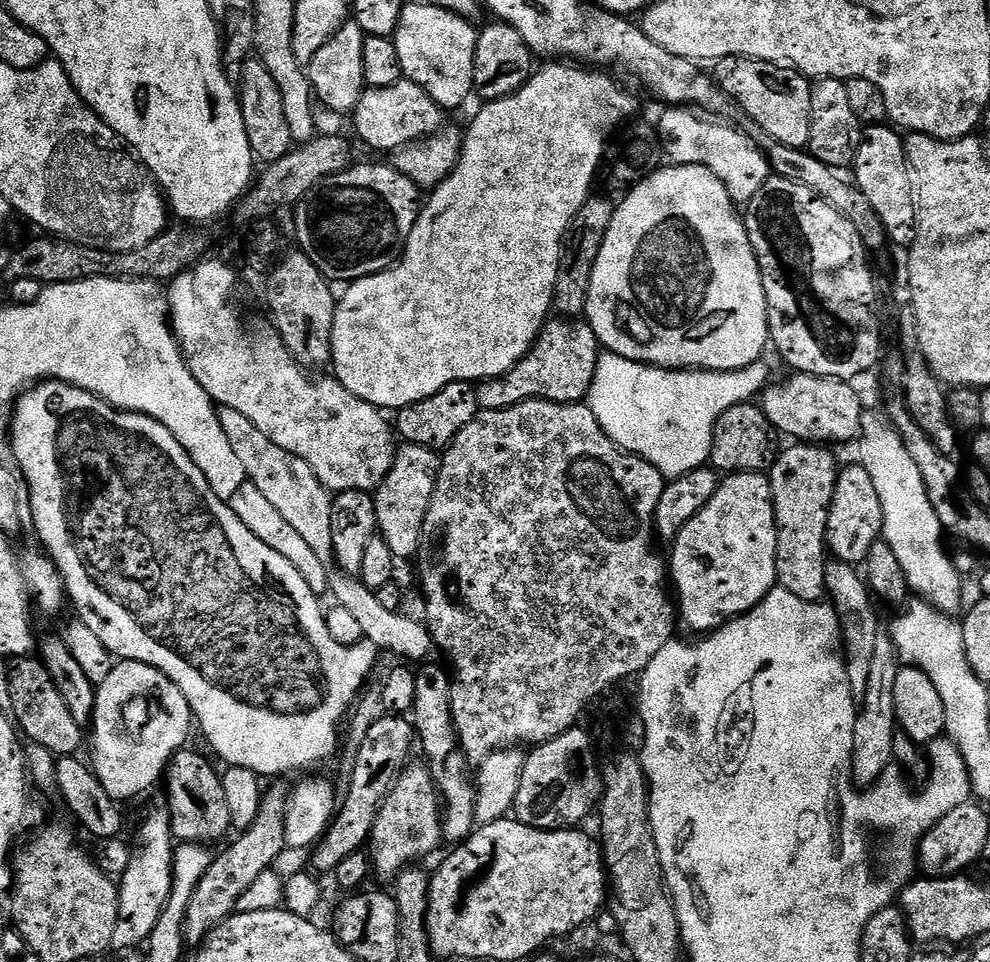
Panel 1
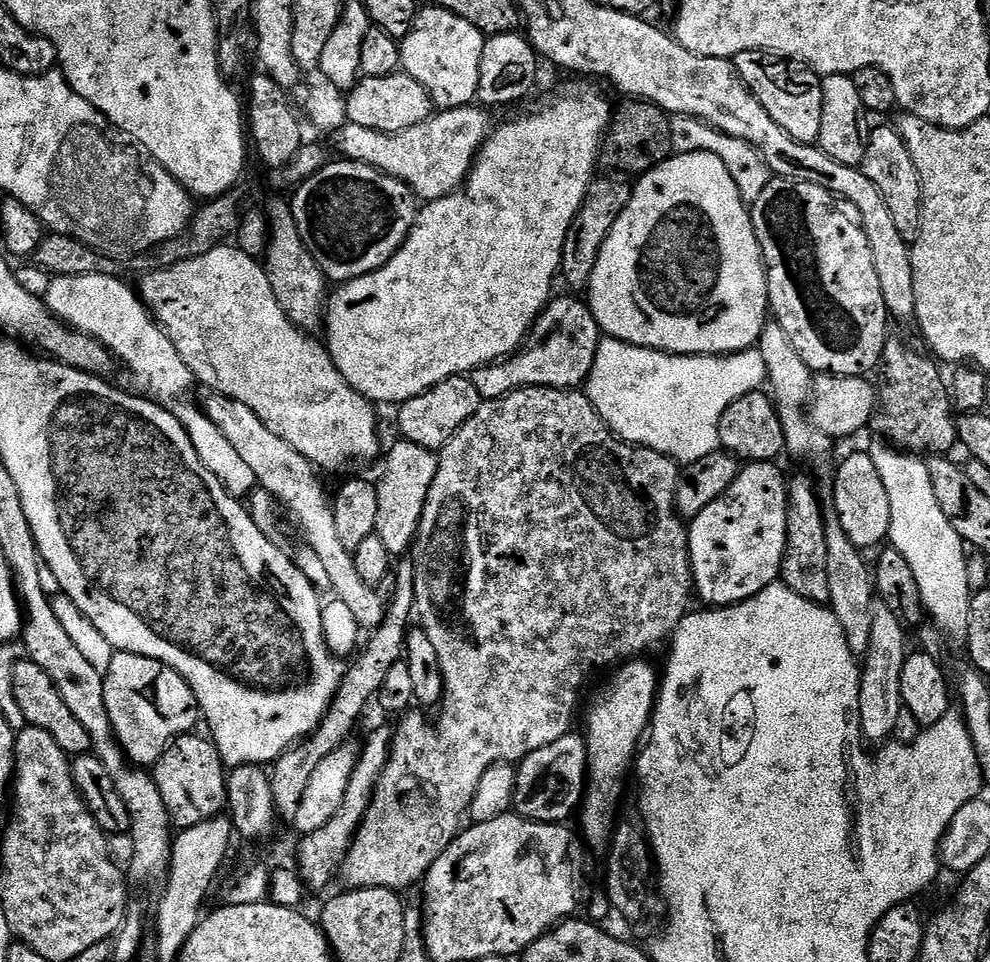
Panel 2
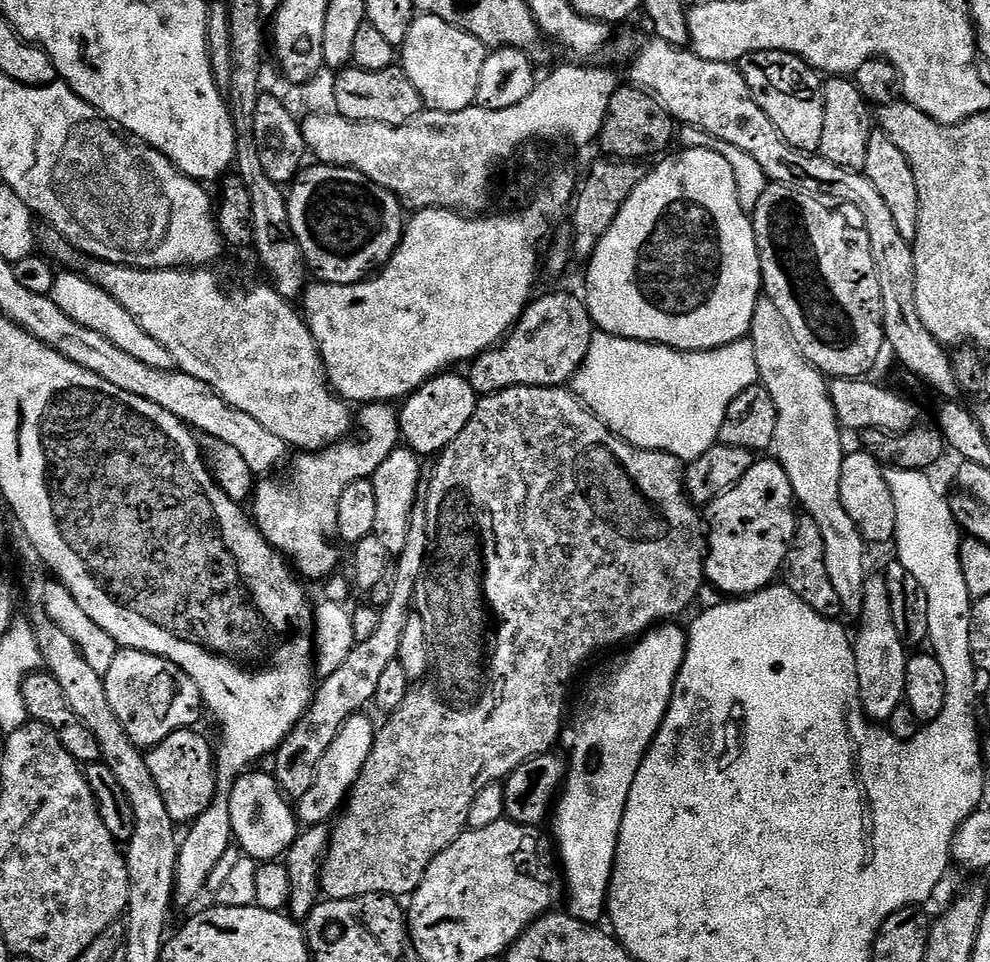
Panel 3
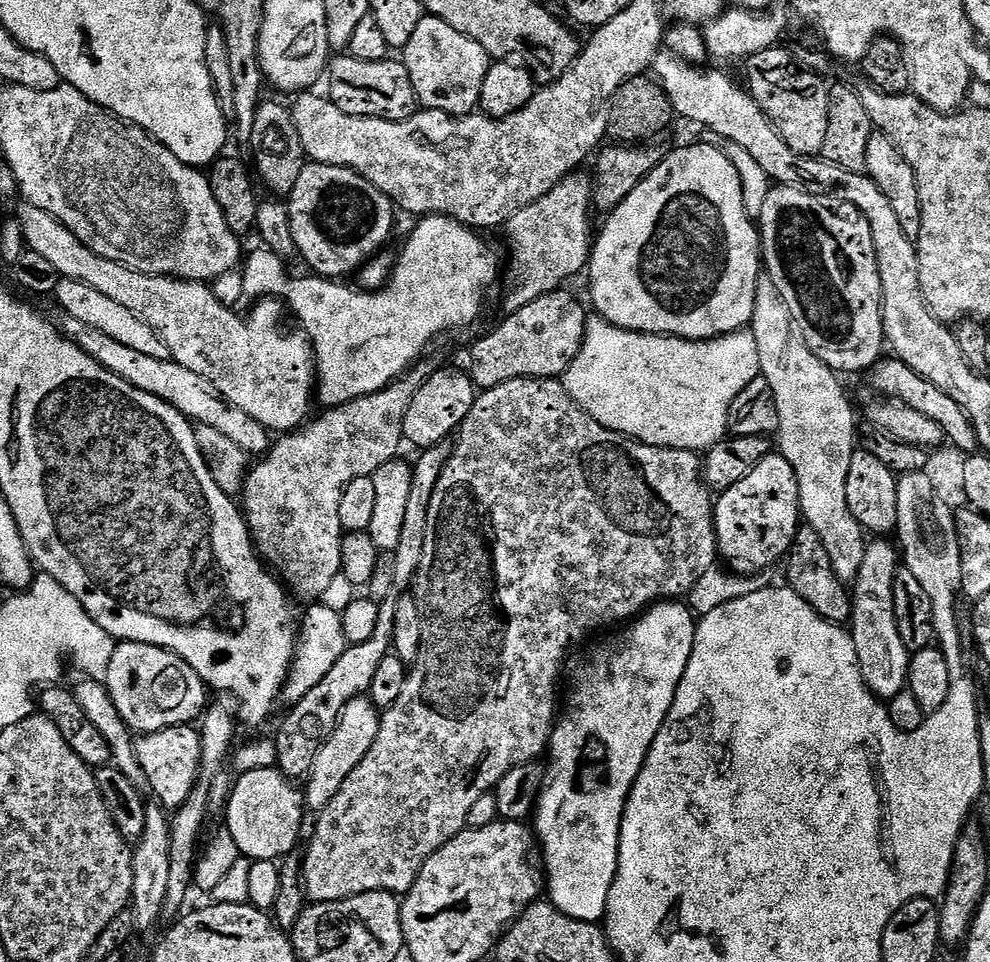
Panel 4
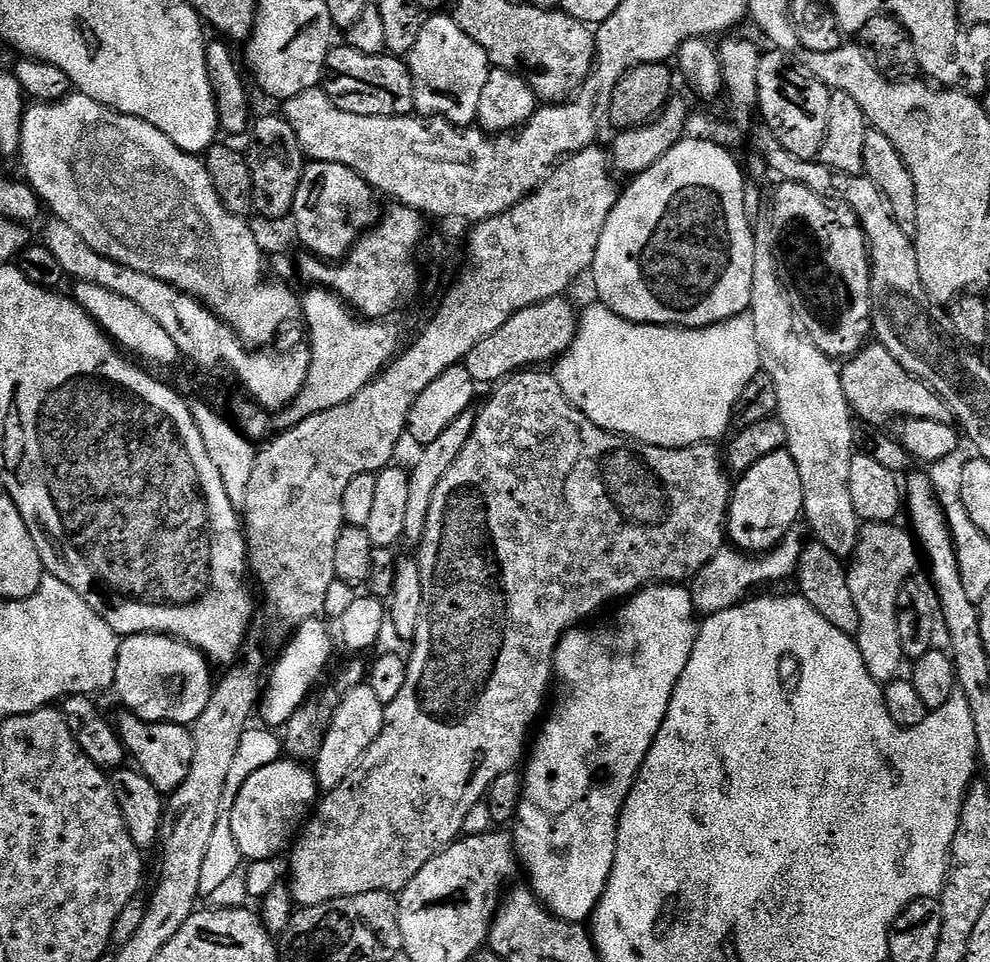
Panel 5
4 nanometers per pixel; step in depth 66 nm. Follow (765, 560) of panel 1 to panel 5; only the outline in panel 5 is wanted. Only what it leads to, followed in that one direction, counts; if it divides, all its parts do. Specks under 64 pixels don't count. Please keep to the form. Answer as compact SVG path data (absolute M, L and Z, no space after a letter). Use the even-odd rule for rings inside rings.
M787 450L766 454L762 462L754 462L735 481L728 501L726 536L741 552L768 553L780 543L789 529L801 519L804 511L802 478L798 478L798 466Z

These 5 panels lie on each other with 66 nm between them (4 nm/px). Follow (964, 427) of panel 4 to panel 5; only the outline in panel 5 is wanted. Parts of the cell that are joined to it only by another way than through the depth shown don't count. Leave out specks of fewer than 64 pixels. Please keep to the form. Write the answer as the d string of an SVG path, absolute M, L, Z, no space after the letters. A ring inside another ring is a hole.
M879 342L865 343L856 355L843 361L840 368L840 382L849 408L859 419L861 416L868 426L880 426L883 425L880 424L883 420L895 421L897 418L953 423L952 411L948 409L945 400L941 400L940 395L919 378L910 375L896 361L894 354L890 354L890 350L886 350Z

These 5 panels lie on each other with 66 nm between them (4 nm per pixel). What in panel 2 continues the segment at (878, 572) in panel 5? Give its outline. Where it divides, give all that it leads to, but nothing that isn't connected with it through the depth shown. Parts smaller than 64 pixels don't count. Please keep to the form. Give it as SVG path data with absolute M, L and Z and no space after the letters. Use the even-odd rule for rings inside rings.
M877 602L872 610L874 622L870 629L870 646L868 655L863 657L862 671L860 674L860 731L863 732L865 741L887 741L895 733L898 726L898 714L902 707L900 691L902 690L902 666L906 649L904 649L904 636L906 630L886 610L886 606Z

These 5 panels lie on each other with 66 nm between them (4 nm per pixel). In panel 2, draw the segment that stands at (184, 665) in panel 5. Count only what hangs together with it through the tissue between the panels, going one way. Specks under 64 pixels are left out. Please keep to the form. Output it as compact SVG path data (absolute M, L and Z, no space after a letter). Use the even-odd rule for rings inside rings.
M116 652L110 662L110 670L104 678L104 689L106 710L110 714L116 741L122 745L128 759L137 766L155 765L157 758L177 736L191 733L195 729L192 727L198 722L201 723L202 713L188 683L170 666L154 658L146 658L133 652Z

